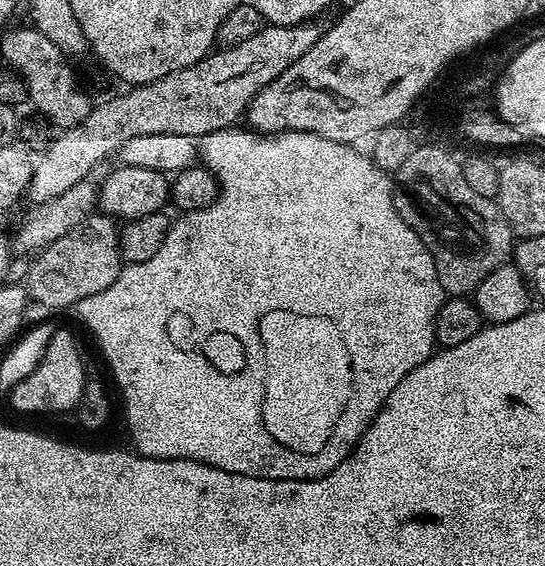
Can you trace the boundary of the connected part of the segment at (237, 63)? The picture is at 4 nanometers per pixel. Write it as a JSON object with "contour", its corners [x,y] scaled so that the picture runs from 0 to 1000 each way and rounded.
{"contour":[[[583,37],[545,41],[543,46],[484,44],[472,64],[433,81],[396,87],[361,113],[310,127],[295,141],[262,152],[233,155],[228,166],[198,180],[169,186],[163,205],[149,219],[121,224],[86,258],[73,279],[62,281],[57,323],[48,339],[59,359],[88,357],[147,318],[161,313],[187,279],[209,274],[239,242],[275,240],[283,235],[323,235],[360,247],[382,237],[433,221],[448,207],[455,187],[495,145],[508,141],[591,64],[594,48]]]}

